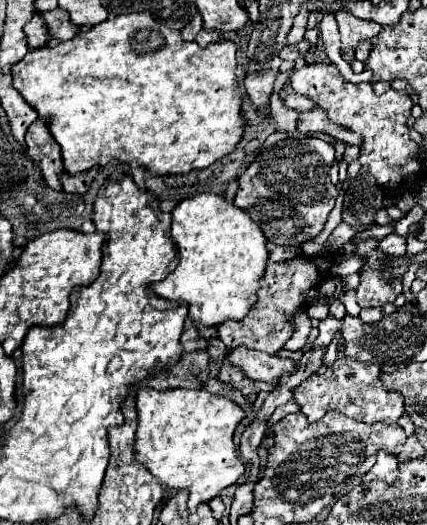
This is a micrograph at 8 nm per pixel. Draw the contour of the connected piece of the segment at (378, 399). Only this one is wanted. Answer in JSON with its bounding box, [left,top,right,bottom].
[293,357,403,423]

